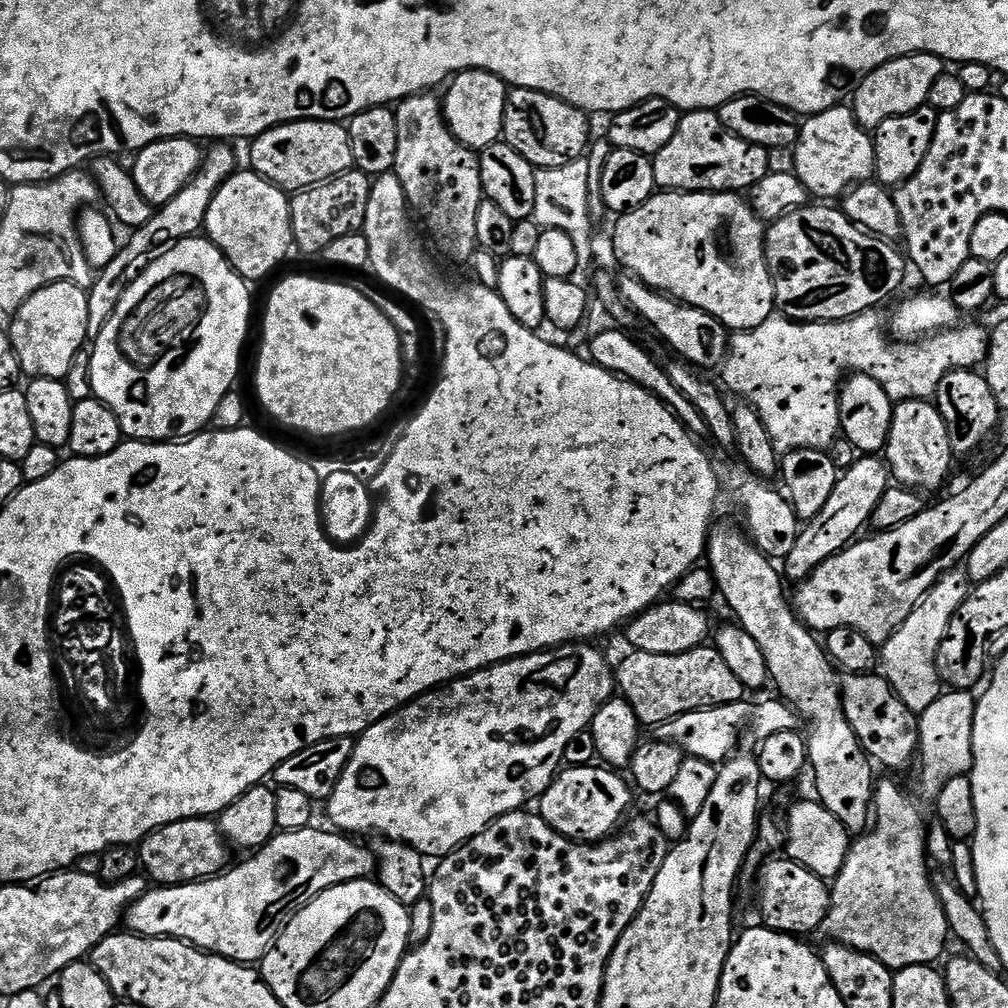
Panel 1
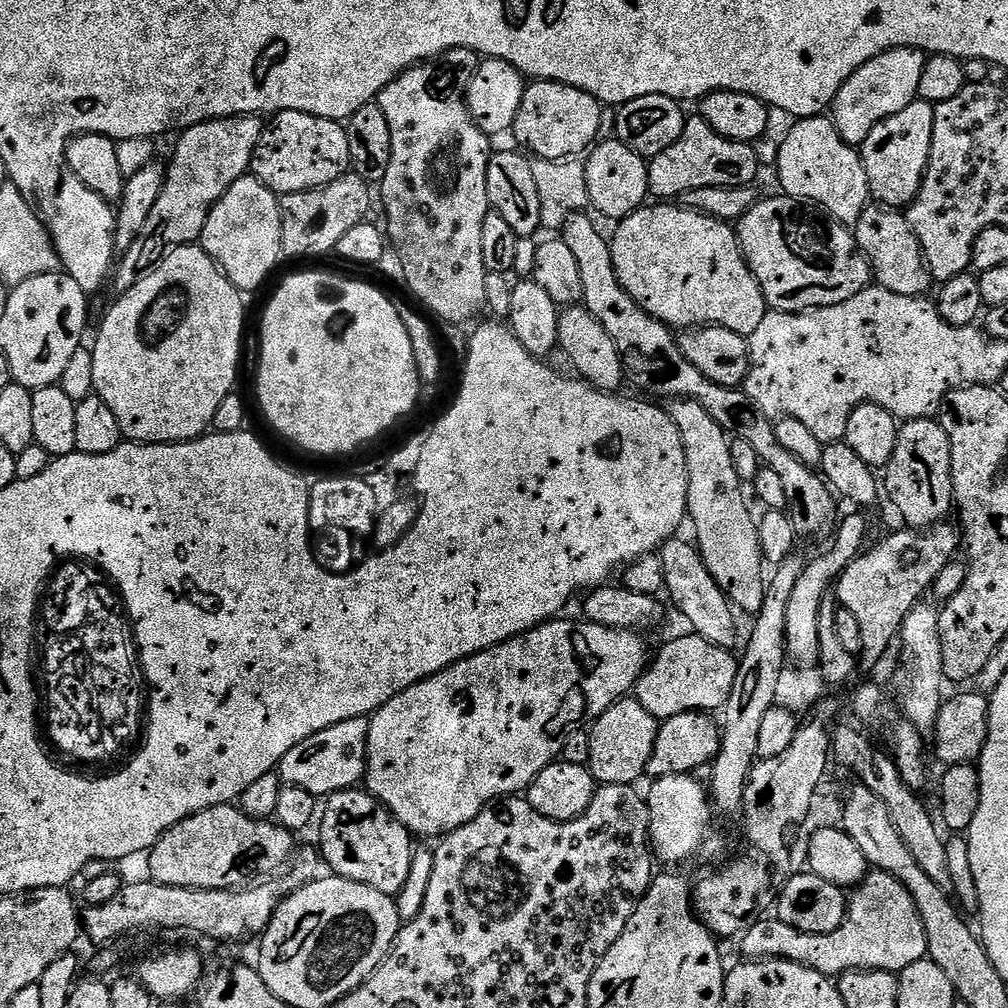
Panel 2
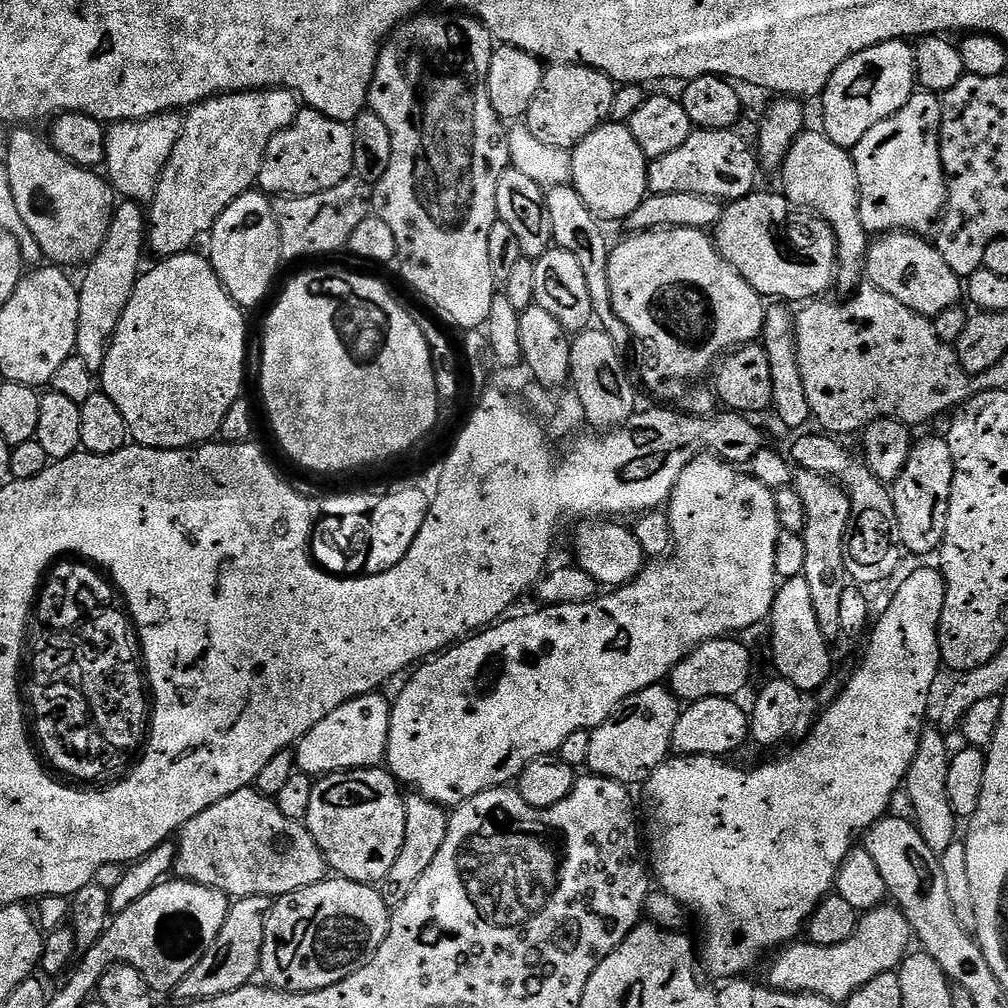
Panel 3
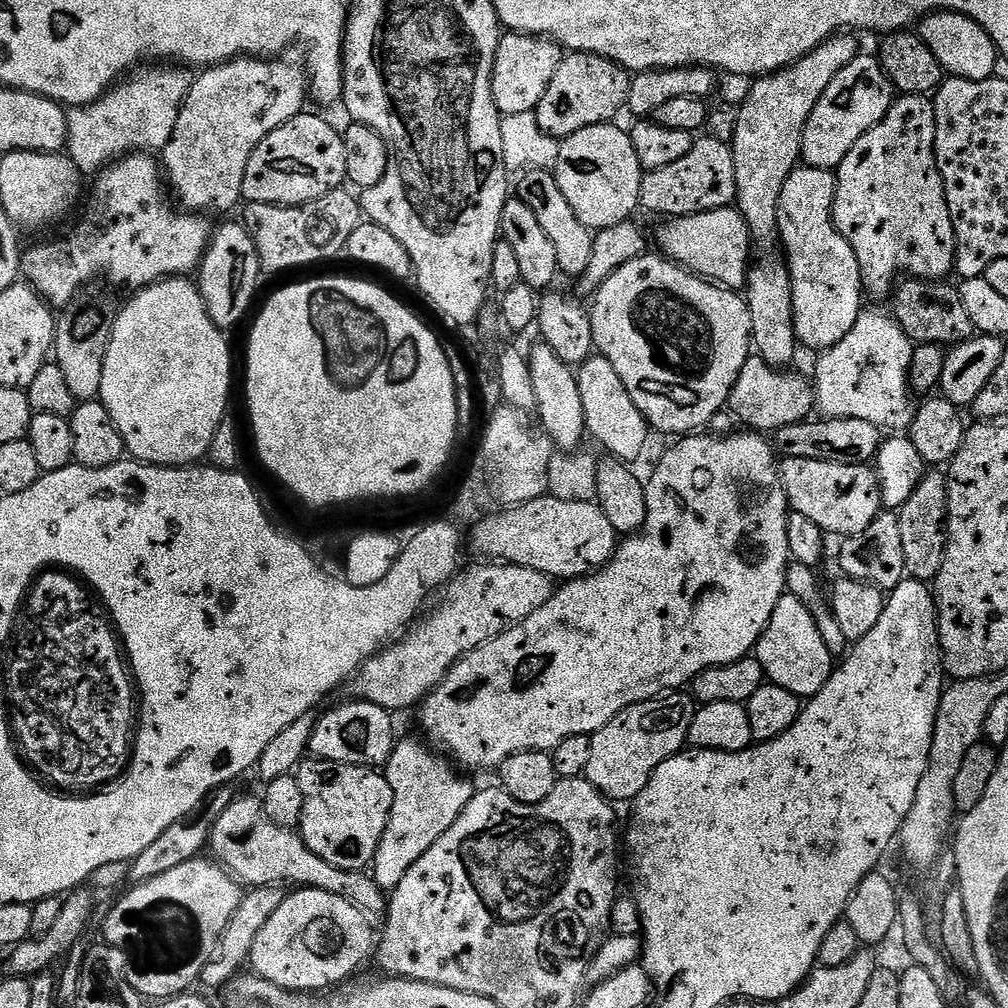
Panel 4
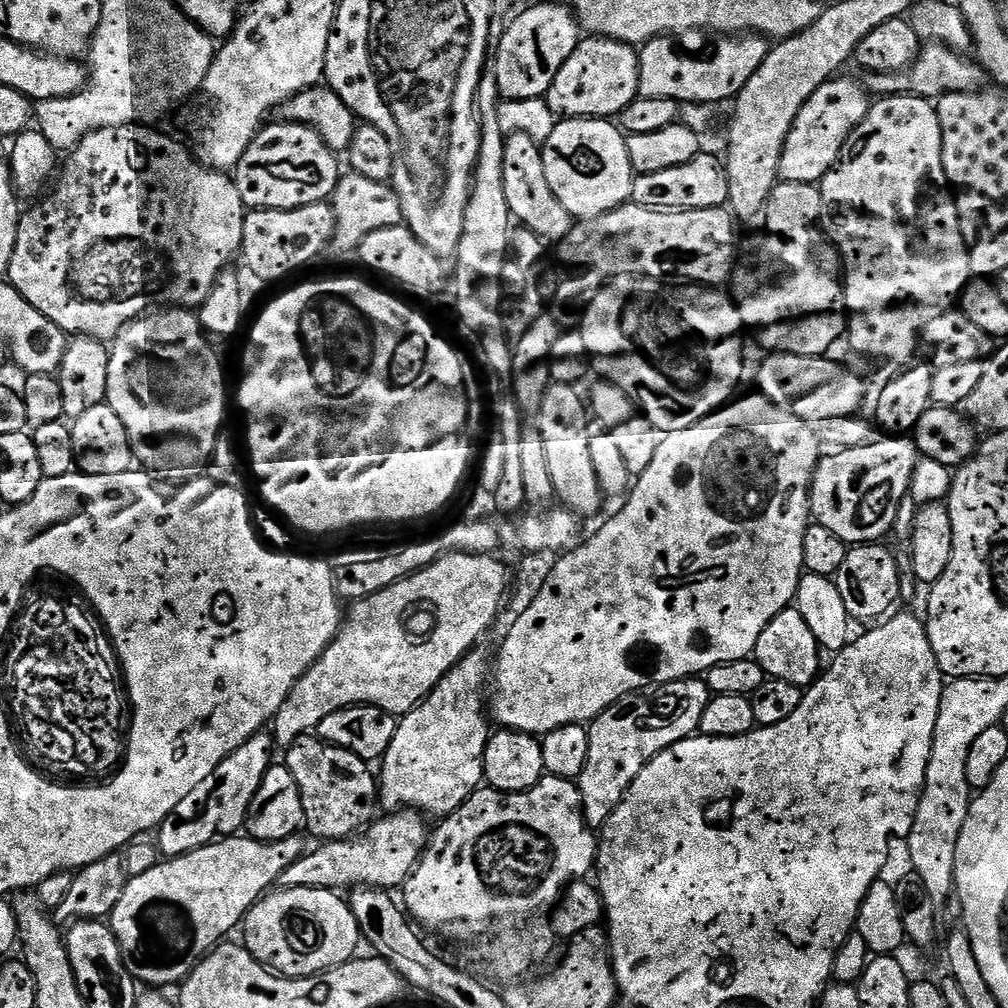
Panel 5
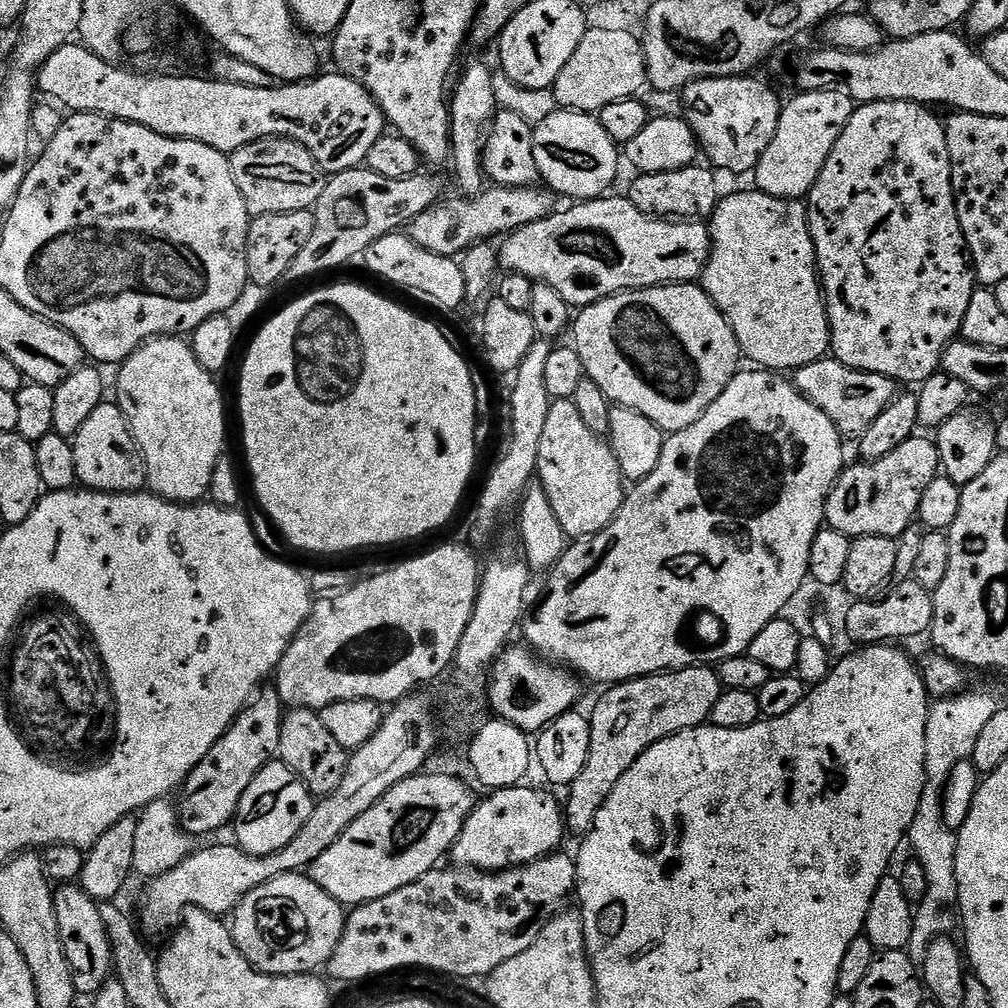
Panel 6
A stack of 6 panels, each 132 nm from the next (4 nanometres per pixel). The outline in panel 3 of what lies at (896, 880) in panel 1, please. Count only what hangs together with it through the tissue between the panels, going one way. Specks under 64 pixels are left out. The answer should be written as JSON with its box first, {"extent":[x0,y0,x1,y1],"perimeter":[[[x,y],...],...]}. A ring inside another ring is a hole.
{"extent":[767,906,914,1006],"perimeter":[[[881,906],[860,916],[860,925],[838,946],[818,946],[811,942],[793,942],[781,947],[771,957],[767,987],[773,992],[794,992],[806,996],[820,996],[833,1006],[843,1005],[866,982],[899,969],[914,944],[910,922],[895,906]]]}

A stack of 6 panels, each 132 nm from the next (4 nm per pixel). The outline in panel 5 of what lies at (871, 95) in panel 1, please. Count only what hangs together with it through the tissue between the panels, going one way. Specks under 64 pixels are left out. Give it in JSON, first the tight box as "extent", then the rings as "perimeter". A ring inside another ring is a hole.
{"extent":[780,79,873,185],"perimeter":[[[859,79],[827,80],[798,110],[798,118],[794,118],[794,126],[786,138],[786,146],[782,152],[780,163],[780,180],[790,182],[806,182],[819,185],[830,169],[840,161],[840,152],[844,149],[848,135],[860,125],[862,118],[872,108],[873,97]]]}

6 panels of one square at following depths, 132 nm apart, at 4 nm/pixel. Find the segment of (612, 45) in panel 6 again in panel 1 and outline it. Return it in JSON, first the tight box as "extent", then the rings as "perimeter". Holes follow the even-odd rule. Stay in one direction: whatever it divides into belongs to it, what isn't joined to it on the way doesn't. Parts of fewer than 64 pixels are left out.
{"extent":[502,88,590,169],"perimeter":[[[512,88],[506,102],[502,140],[535,169],[566,166],[571,160],[581,159],[590,147],[588,120],[589,113],[562,98],[529,88]]]}

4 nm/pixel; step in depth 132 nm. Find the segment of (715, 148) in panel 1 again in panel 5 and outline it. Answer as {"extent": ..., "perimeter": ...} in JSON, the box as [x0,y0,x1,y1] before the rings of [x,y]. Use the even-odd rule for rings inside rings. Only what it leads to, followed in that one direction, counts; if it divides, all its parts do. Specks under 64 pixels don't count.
{"extent":[631,155,730,212],"perimeter":[[[698,155],[682,166],[658,170],[658,174],[639,174],[632,182],[631,203],[663,212],[706,210],[722,208],[728,204],[730,182],[725,161],[720,156]]]}

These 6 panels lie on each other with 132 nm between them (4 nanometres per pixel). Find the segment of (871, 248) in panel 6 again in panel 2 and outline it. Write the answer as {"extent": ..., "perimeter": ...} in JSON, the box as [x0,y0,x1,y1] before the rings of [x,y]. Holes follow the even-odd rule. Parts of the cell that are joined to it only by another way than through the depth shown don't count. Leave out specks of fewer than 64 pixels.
{"extent":[862,99,934,210],"perimeter":[[[917,99],[906,110],[898,110],[886,118],[865,138],[862,155],[866,166],[868,191],[873,201],[897,210],[912,203],[930,158],[930,142],[934,134],[934,107],[927,100]]]}

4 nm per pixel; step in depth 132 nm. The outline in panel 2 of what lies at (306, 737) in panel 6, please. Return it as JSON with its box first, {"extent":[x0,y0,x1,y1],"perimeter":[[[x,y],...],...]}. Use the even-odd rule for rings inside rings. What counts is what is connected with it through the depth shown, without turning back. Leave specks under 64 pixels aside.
{"extent":[318,787,414,897],"perimeter":[[[359,787],[347,788],[344,792],[335,792],[334,795],[327,797],[323,801],[322,811],[318,816],[318,828],[320,824],[320,844],[318,843],[319,853],[322,855],[322,860],[325,865],[328,864],[333,873],[338,876],[344,876],[348,880],[353,880],[358,882],[362,886],[370,886],[374,890],[378,890],[382,894],[387,896],[396,897],[398,893],[402,890],[402,886],[406,886],[406,878],[410,878],[410,866],[412,865],[412,858],[414,855],[414,847],[412,848],[412,843],[414,843],[414,837],[411,832],[409,832],[407,826],[402,822],[398,822],[398,818],[392,814],[392,811],[386,807],[384,804],[380,803],[371,792],[367,790],[361,790]]]}

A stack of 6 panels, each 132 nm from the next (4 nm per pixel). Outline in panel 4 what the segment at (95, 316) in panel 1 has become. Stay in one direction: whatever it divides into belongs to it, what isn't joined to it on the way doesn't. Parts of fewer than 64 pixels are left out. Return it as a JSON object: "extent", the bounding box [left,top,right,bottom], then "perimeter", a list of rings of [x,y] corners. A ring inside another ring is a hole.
{"extent":[162,58,310,214],"perimeter":[[[237,58],[235,60],[228,60],[224,64],[214,64],[203,69],[203,71],[193,79],[190,90],[184,99],[182,110],[178,114],[178,126],[174,126],[174,134],[170,134],[170,142],[162,150],[162,168],[166,173],[167,183],[170,185],[174,196],[174,191],[176,191],[177,198],[184,203],[181,205],[193,213],[200,214],[205,211],[203,208],[232,208],[236,203],[241,203],[244,194],[246,166],[250,166],[250,154],[254,154],[256,147],[259,146],[270,133],[274,130],[278,130],[278,126],[290,122],[290,118],[294,118],[305,111],[306,104],[304,104],[304,99],[307,101],[309,96],[310,85],[306,79],[305,69],[303,67],[295,68],[294,65],[287,64],[284,58]]]}

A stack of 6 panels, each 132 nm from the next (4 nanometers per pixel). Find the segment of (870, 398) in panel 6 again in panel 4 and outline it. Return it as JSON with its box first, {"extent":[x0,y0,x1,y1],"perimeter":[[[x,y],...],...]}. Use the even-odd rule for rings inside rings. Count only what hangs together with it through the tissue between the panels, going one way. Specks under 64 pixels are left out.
{"extent":[727,354,814,434],"perimeter":[[[758,354],[749,356],[728,399],[727,407],[733,417],[739,423],[741,420],[745,429],[760,434],[774,434],[782,426],[807,421],[813,415],[811,412],[814,412],[814,388],[809,377],[807,380],[792,371],[774,368]]]}

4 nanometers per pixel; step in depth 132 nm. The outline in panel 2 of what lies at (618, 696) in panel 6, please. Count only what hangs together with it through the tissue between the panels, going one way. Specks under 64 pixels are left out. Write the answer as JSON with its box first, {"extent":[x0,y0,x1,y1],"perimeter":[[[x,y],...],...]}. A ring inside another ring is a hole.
{"extent":[586,698,660,785],"perimeter":[[[625,698],[597,718],[591,725],[590,758],[586,765],[597,785],[602,784],[631,784],[647,773],[650,754],[654,754],[654,742],[658,738],[660,724],[655,716],[642,706],[635,698]]]}

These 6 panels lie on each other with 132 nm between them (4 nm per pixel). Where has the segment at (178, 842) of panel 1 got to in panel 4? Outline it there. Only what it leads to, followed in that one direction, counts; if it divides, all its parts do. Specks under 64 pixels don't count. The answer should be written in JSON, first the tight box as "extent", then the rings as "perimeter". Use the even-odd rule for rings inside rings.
{"extent":[208,797,387,916],"perimeter":[[[259,797],[233,799],[212,824],[208,846],[210,852],[212,848],[211,855],[249,887],[294,882],[296,886],[324,889],[345,896],[370,916],[380,916],[387,911],[387,895],[369,873],[342,870],[311,852],[297,831],[278,826],[265,813]]]}

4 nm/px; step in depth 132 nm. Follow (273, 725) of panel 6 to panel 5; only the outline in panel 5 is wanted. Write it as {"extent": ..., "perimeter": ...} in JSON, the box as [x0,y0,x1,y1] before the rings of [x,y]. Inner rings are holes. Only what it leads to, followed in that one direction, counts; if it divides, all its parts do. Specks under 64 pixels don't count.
{"extent":[158,731,274,857],"perimeter":[[[267,731],[255,732],[248,741],[234,754],[222,758],[218,762],[218,770],[194,786],[182,802],[178,802],[176,811],[169,814],[158,829],[158,852],[161,857],[185,856],[194,850],[215,844],[221,838],[237,835],[245,827],[250,802],[254,802],[254,794],[258,794],[258,786],[262,786],[262,778],[266,778],[268,769],[274,763],[272,757],[274,740]]]}

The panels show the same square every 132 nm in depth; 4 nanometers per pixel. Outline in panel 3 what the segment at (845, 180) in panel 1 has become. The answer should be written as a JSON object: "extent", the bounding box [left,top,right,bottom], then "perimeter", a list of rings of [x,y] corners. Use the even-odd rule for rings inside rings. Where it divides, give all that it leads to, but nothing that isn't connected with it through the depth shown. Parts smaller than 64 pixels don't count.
{"extent":[783,130,870,294],"perimeter":[[[805,130],[790,146],[784,159],[783,196],[789,205],[809,208],[820,215],[819,219],[828,224],[836,236],[836,282],[844,294],[859,289],[864,276],[864,256],[868,252],[870,233],[862,226],[860,218],[860,188],[856,178],[856,167],[849,149],[834,146],[823,131]]]}

